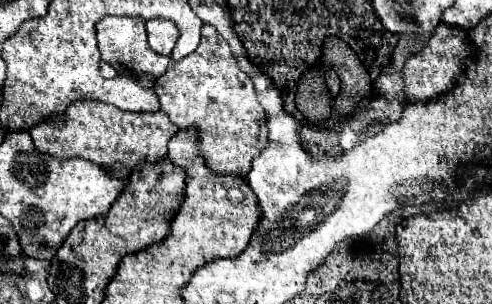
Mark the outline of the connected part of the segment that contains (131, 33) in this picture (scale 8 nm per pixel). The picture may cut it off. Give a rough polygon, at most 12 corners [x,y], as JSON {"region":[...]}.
{"region":[[97,22],[101,60],[117,74],[161,76],[171,58],[147,44],[145,22]]}

